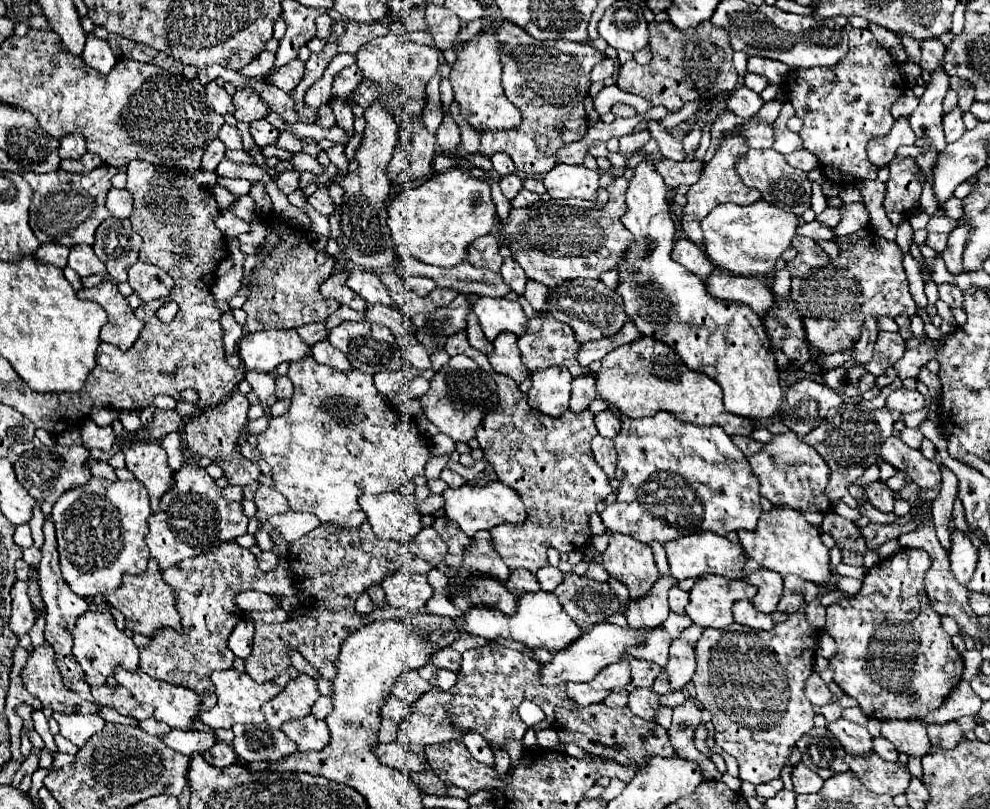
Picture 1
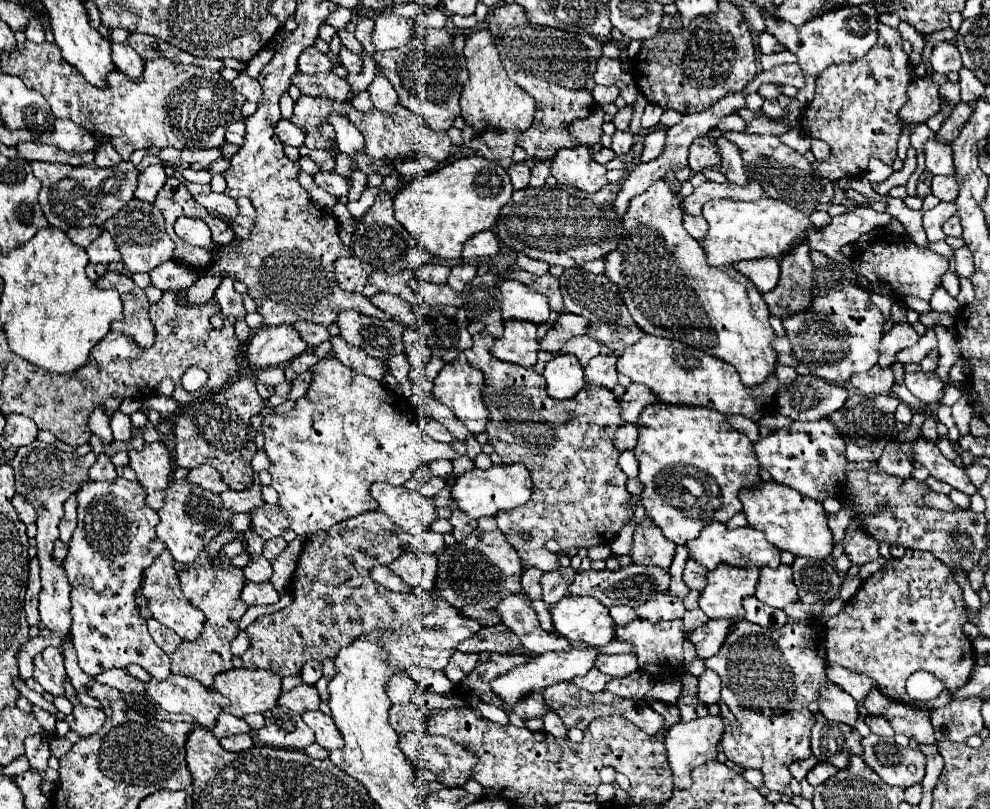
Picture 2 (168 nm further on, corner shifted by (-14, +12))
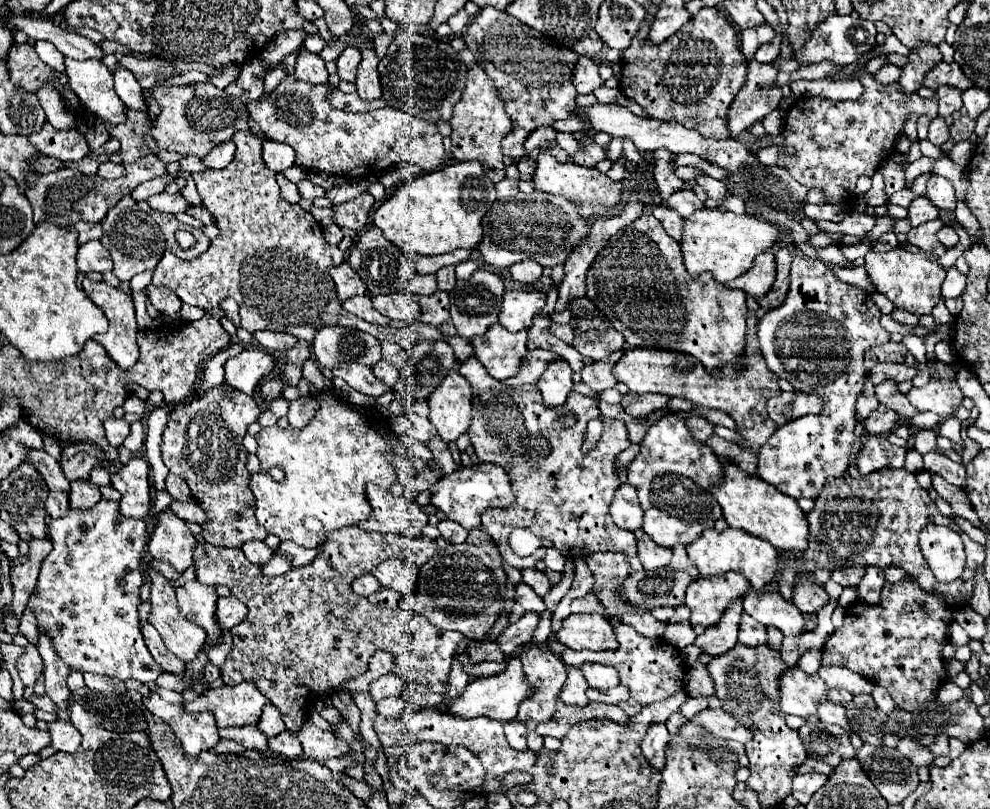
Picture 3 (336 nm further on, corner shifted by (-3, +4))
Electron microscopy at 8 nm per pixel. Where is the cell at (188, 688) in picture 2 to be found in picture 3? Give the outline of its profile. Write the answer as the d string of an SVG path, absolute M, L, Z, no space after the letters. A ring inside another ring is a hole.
M151 692L149 698L143 698L143 706L169 726L169 730L181 740L181 748L185 750L185 754L191 758L195 758L199 752L211 750L221 740L217 722L209 712L187 714L183 706L169 704L155 692Z

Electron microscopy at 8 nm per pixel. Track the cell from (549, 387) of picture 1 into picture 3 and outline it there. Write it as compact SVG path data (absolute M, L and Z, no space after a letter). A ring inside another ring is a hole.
M557 358L557 360L549 362L547 370L543 372L543 376L537 382L537 386L539 386L541 394L543 394L543 404L545 406L565 404L569 392L573 390L571 374L573 374L573 370L569 368L567 360Z

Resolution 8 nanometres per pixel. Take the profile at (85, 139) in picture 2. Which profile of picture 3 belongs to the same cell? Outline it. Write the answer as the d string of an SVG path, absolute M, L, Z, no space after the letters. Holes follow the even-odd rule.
M49 122L43 124L41 132L31 134L29 142L43 156L55 156L63 162L77 162L91 154L87 138L79 130L59 130Z

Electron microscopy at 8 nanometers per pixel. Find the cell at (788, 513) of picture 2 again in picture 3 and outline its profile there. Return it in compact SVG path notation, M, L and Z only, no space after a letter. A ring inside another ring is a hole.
M719 456L719 460L723 462L723 482L719 486L713 486L711 492L721 504L727 524L731 528L739 528L757 538L763 538L779 550L805 550L809 526L805 520L805 512L799 508L799 504L793 498L781 494L775 486L769 486L757 474L743 472L729 458Z

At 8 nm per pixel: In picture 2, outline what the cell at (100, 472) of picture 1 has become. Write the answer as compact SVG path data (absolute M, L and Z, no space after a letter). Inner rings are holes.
M98 454L96 464L90 468L90 478L92 478L92 480L114 480L116 476L118 476L118 474L116 474L116 466L112 464L110 456Z

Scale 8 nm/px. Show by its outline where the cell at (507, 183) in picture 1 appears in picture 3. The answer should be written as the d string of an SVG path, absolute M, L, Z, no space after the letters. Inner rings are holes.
M505 178L505 180L501 180L499 184L495 184L497 196L499 196L499 198L513 198L513 196L517 196L517 194L519 194L517 182L519 182L519 180L509 180L509 178Z

